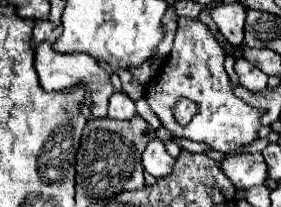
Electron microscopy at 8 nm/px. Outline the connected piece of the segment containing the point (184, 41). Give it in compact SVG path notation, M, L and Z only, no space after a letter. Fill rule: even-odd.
M178 20L172 52L160 66L158 76L148 82L144 98L152 112L160 118L162 126L174 136L204 142L226 156L238 154L240 146L246 146L258 138L256 134L260 130L260 112L232 94L230 78L224 70L224 50L200 20ZM182 98L190 98L198 104L198 114L188 126L178 126L172 116L174 104Z

